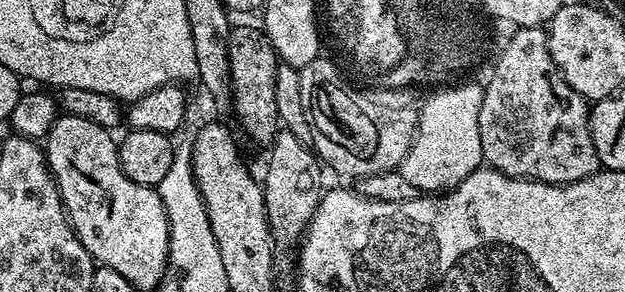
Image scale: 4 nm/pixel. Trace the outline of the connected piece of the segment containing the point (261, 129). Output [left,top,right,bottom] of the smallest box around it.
[229,25,279,143]

